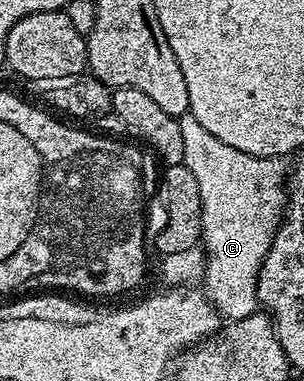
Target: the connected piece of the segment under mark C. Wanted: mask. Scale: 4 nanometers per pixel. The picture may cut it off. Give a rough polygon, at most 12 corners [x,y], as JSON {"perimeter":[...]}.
{"perimeter":[[180,120],[200,183],[204,292],[259,312],[258,272],[288,196],[281,157]]}

